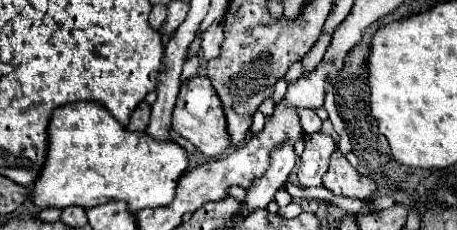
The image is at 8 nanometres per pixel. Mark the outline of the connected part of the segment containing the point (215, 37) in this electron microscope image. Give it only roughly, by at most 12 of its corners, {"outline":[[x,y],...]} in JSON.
{"outline":[[213,22],[201,34],[205,60],[217,58],[223,42],[223,24]]}

